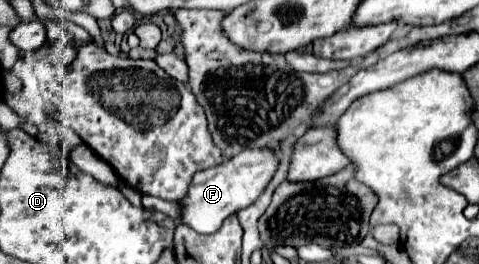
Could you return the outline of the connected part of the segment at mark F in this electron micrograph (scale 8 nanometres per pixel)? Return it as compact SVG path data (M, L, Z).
M245 149L217 167L199 171L197 175L193 175L185 199L179 201L179 223L203 235L215 233L229 215L235 215L239 209L255 203L255 199L263 193L265 185L273 177L275 169L277 159L269 149Z

